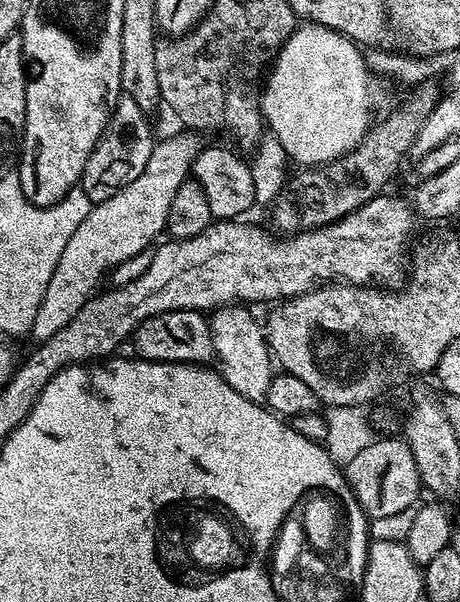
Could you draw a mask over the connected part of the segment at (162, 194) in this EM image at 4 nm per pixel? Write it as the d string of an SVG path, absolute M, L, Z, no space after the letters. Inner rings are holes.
M179 130L176 136L160 139L153 154L149 154L149 162L145 162L145 170L141 170L129 186L117 190L113 198L92 207L85 222L81 222L81 226L73 230L69 242L65 242L65 250L61 250L61 262L57 262L57 270L53 270L49 286L45 286L41 306L37 306L30 339L42 342L60 333L87 300L96 294L102 276L104 279L119 263L152 247L151 239L166 229L169 206L173 203L173 194L177 194L177 186L184 184L192 175L192 164L205 147L204 141L198 139L202 140L191 130Z

